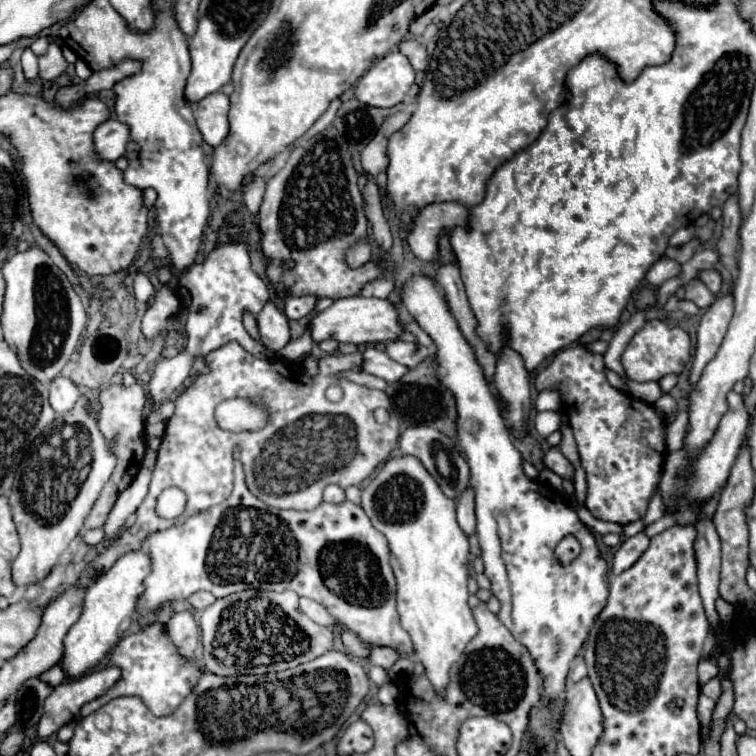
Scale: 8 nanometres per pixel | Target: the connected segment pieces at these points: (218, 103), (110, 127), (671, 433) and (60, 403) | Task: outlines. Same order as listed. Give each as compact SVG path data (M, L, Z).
M210 93L194 107L196 125L210 147L218 147L228 135L228 97L224 93Z
M108 119L94 131L94 151L100 161L116 161L124 155L128 127L118 119Z
M680 411L674 421L666 427L666 449L676 451L684 447L684 439L688 433L688 411Z
M60 375L50 383L50 405L54 407L56 413L70 411L78 401L78 397L80 397L80 391L72 379Z

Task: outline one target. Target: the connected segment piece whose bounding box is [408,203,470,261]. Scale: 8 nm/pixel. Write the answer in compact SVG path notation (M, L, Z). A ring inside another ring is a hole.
M430 203L420 209L408 229L408 245L418 259L432 261L438 253L438 235L446 227L448 231L456 225L466 223L470 217L468 209L460 203Z

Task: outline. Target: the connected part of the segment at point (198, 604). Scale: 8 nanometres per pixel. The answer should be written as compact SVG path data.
M198 591L198 593L190 595L188 601L190 601L190 605L196 607L196 609L206 609L208 605L212 605L212 603L216 601L216 597L210 595L210 593L206 593L206 591Z

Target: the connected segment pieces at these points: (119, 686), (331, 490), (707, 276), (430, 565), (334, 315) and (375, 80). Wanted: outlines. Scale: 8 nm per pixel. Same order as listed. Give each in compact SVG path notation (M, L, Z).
M152 623L146 629L142 629L138 633L132 633L132 635L128 635L128 637L118 641L118 645L112 649L108 667L118 667L122 671L120 679L104 695L100 695L100 697L88 701L86 705L82 705L78 715L72 721L68 721L58 731L58 739L68 741L72 737L72 733L74 733L74 727L84 717L88 717L98 707L102 707L108 701L112 701L116 697L122 697L122 695L138 695L138 697L142 697L142 701L150 707L150 711L154 715L168 715L168 713L172 713L176 709L176 705L180 705L180 701L198 683L202 669L194 661L190 661L188 657L182 657L178 653L178 647L174 645L170 635L166 633L166 627L168 627L166 623Z
M328 485L324 489L324 501L328 501L328 503L342 503L344 499L346 499L344 489L338 487L338 485Z
M704 269L704 271L698 273L696 279L700 279L714 295L718 295L720 289L722 289L722 275L720 275L718 269Z
M410 455L390 459L362 491L362 509L372 519L374 527L388 539L390 563L398 583L398 613L402 627L410 633L414 655L424 665L426 677L440 697L446 695L446 687L450 685L450 667L460 659L466 645L478 635L476 621L468 607L468 539L458 527L454 507L454 501L442 495L438 483L434 483L422 463Z
M360 295L336 299L328 309L312 315L308 329L316 343L324 339L334 339L338 343L354 343L354 345L384 343L390 339L394 341L402 333L402 327L398 325L398 309L388 299L360 297Z
M392 51L378 59L358 81L354 97L372 107L394 107L402 103L404 95L414 85L414 75L410 61L400 51Z

